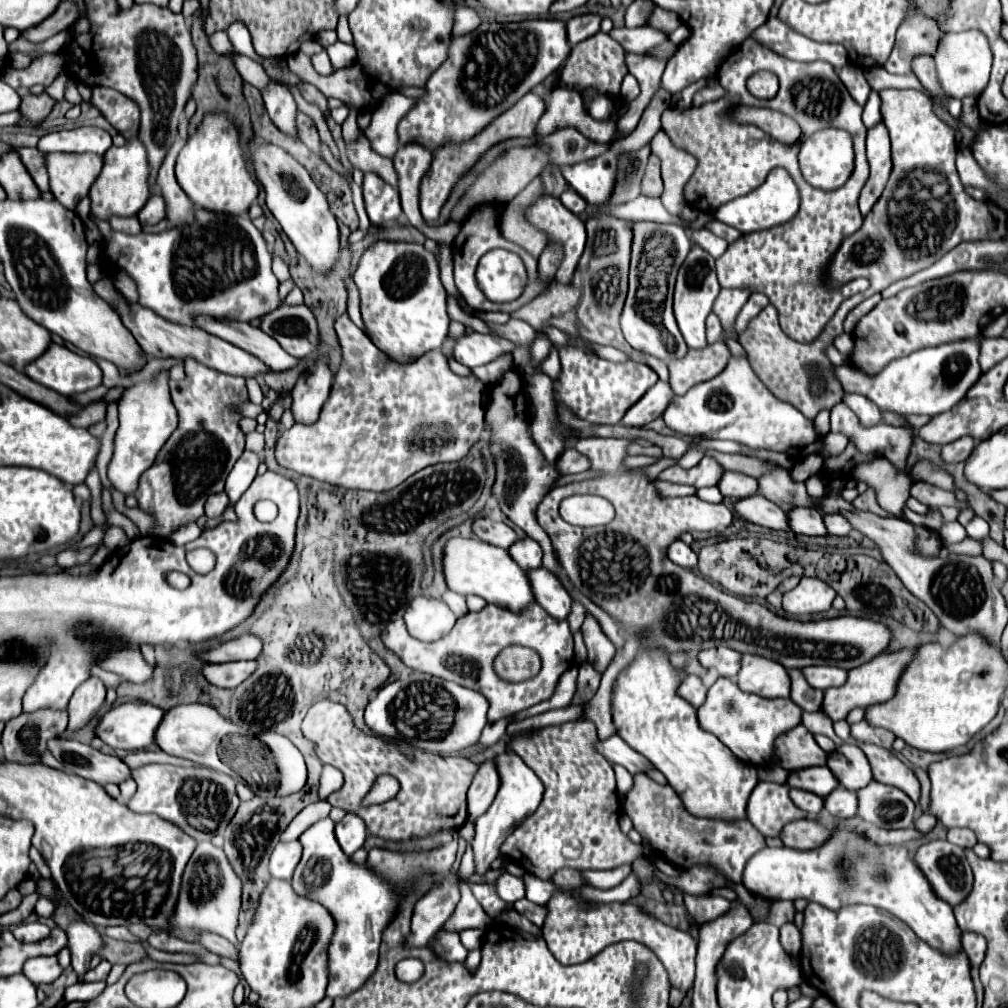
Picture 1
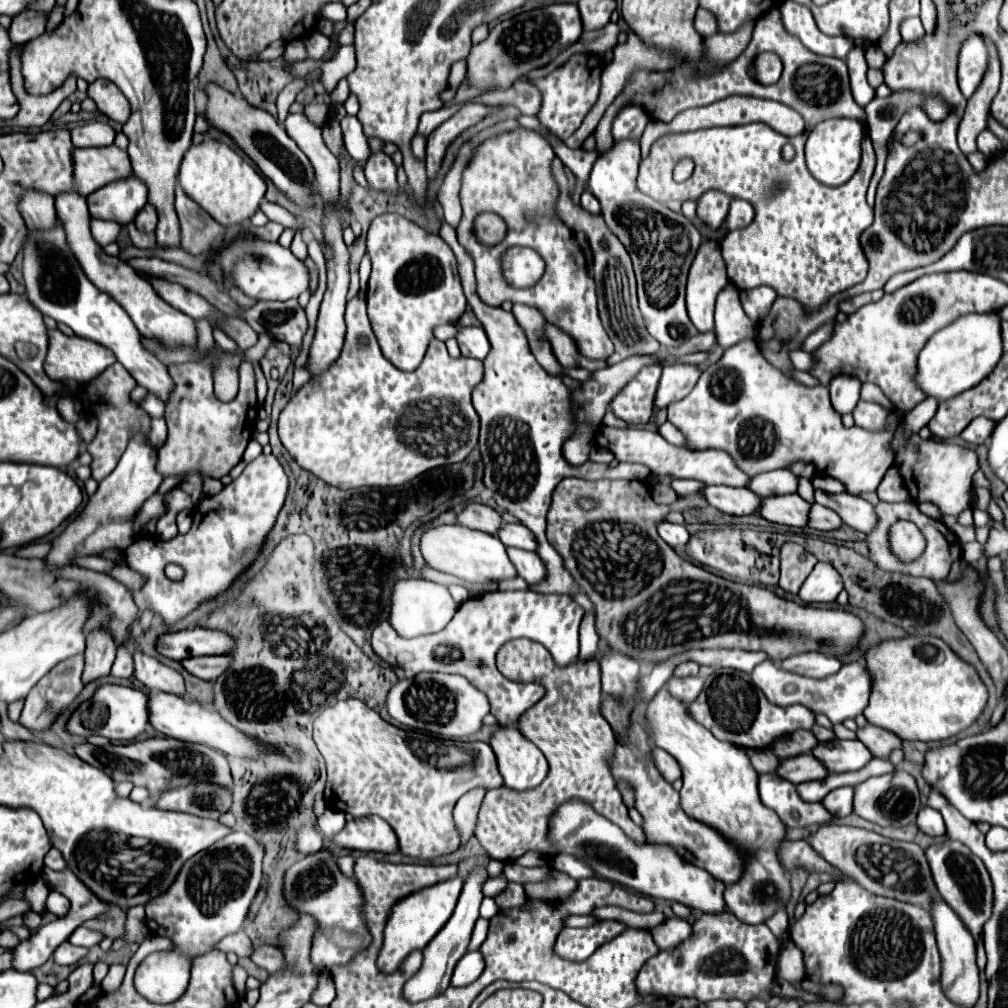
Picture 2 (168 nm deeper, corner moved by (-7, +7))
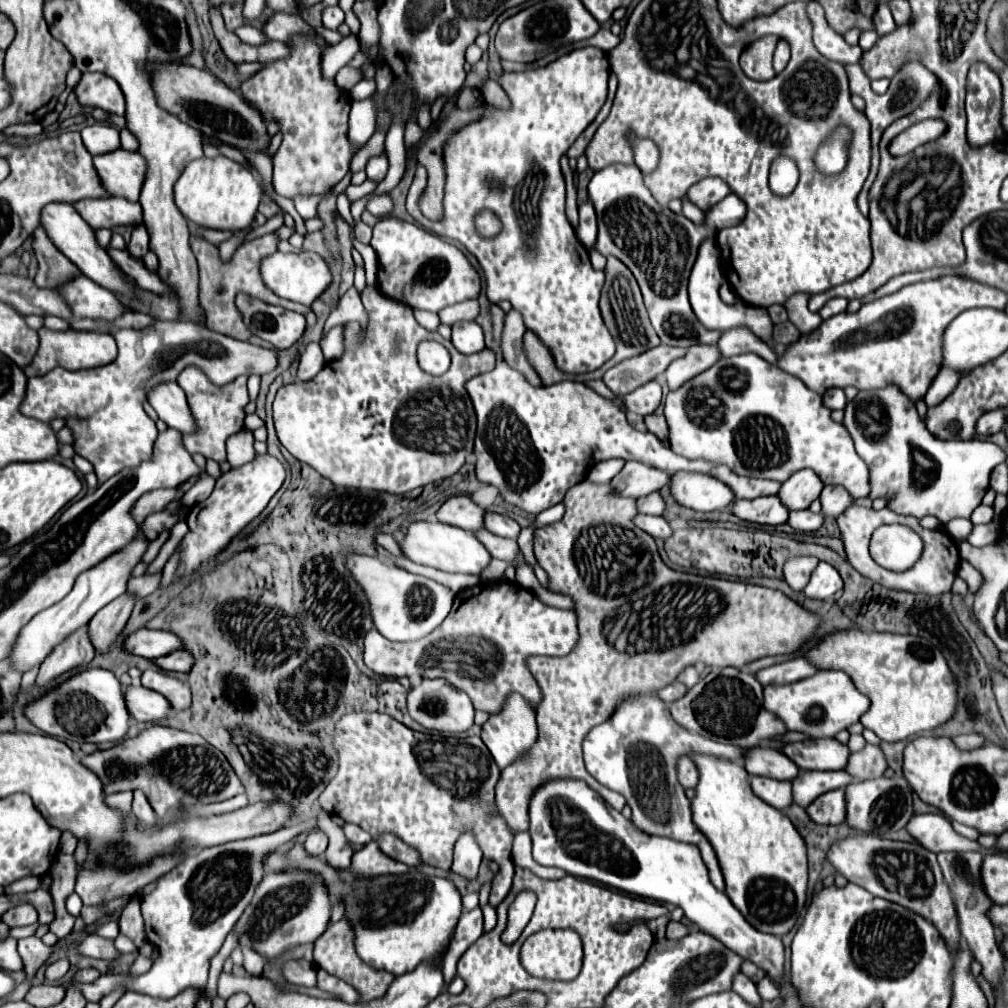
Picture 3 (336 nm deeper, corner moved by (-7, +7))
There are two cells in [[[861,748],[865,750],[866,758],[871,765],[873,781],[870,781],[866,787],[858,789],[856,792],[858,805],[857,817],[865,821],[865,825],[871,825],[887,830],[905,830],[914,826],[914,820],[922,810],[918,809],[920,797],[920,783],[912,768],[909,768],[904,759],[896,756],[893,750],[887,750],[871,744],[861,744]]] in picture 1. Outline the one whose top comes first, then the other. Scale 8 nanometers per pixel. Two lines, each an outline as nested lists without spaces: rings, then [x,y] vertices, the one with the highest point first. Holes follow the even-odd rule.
[[[861,744],[861,748],[865,750],[866,758],[871,765],[873,780],[885,785],[893,785],[898,790],[904,791],[912,801],[914,801],[917,809],[915,816],[923,814],[918,809],[920,797],[920,783],[912,768],[909,768],[904,759],[896,756],[893,750],[887,750],[871,744]]]
[[[876,780],[855,791],[858,799],[857,817],[871,825],[887,830],[905,830],[914,826],[914,801],[893,785]]]

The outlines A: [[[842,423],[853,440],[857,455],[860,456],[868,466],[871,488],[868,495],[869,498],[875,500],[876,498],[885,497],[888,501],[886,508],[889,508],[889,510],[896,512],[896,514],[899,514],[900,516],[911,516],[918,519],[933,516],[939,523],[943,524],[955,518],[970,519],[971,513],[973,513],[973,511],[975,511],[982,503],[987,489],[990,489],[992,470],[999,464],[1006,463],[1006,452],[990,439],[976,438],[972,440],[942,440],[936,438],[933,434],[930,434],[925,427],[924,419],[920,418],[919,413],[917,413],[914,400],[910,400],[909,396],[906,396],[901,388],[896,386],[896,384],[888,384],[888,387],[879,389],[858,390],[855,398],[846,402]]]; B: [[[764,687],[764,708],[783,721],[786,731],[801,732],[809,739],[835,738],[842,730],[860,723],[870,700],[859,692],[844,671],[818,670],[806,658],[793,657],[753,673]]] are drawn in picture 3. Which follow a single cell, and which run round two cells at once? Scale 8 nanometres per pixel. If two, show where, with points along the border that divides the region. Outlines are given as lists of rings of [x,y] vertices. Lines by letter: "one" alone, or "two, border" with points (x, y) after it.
A: one
B: two, border (818, 671), (788, 683), (765, 684), (763, 686)

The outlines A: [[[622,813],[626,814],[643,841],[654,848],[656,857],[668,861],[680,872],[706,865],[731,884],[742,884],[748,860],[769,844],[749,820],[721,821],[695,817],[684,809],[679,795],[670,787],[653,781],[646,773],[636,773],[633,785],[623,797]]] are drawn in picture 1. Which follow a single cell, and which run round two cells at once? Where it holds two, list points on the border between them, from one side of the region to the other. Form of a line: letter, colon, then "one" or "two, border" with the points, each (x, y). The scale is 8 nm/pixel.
A: one

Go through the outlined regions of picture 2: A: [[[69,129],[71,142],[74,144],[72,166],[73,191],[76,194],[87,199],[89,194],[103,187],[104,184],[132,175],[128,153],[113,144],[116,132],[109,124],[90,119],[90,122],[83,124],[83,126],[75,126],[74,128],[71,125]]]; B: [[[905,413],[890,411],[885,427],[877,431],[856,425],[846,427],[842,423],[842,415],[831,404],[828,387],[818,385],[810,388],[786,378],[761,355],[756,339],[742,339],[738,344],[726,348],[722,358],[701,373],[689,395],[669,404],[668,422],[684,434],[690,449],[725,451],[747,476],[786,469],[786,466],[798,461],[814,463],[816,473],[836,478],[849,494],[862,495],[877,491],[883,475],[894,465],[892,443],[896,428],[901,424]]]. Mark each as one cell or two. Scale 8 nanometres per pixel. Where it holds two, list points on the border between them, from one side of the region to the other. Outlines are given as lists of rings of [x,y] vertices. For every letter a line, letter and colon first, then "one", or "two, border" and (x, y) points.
A: two, border (113, 145), (93, 146), (74, 147)
B: one

